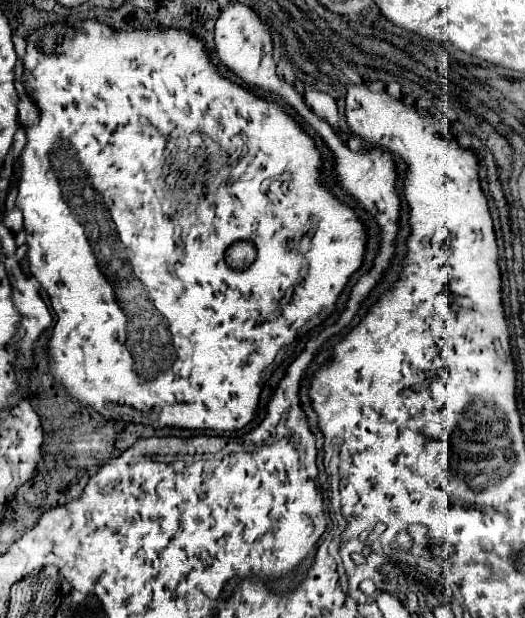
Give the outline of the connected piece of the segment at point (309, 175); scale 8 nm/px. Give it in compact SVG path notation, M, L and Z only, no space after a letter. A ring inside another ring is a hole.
M85 21L85 23L81 23L81 25L79 25L79 27L77 27L77 29L69 29L69 27L67 27L67 29L65 29L65 27L59 27L59 29L55 29L55 27L47 27L47 29L45 29L45 31L33 31L33 33L31 33L31 35L29 35L29 37L27 37L27 55L25 55L25 61L23 61L23 63L25 63L25 71L29 71L29 75L31 75L31 79L29 79L29 91L31 91L31 93L33 93L33 97L35 97L35 101L37 101L37 107L39 107L39 113L41 113L41 123L39 123L39 125L37 125L37 127L33 127L33 129L29 129L29 131L27 131L27 145L25 145L25 153L23 153L23 179L21 179L21 181L19 181L19 195L17 195L17 207L19 207L19 209L21 209L21 211L23 211L23 221L25 221L25 229L27 229L27 245L29 245L29 251L27 251L27 259L29 259L29 269L31 269L31 275L33 275L33 277L35 277L35 279L37 279L37 281L39 281L39 283L41 283L41 287L43 287L43 289L45 289L45 291L47 291L47 293L49 293L49 297L51 297L51 305L53 305L53 313L55 313L55 317L57 317L57 321L55 321L55 333L53 333L53 337L51 337L51 341L49 341L49 355L51 355L51 361L49 361L49 371L51 371L51 373L53 373L53 375L55 375L55 381L61 381L61 383L63 383L63 387L65 387L65 389L67 389L67 393L69 393L69 395L71 395L71 397L73 397L73 399L75 399L75 401L79 401L79 403L81 403L81 405L89 405L89 407L93 407L93 409L95 409L95 411L99 411L99 413L101 413L101 415L105 415L105 417L109 417L109 419L113 419L113 417L123 417L123 419L129 419L129 421L135 421L135 423L145 423L145 425L151 425L151 427L181 427L181 429L215 429L215 431L235 431L235 429L241 429L241 427L245 427L245 425L247 425L247 423L249 423L249 421L251 421L251 419L253 419L253 417L255 417L255 411L257 411L257 403L259 403L259 393L261 393L261 389L263 389L263 383L265 383L265 375L263 375L263 371L265 371L265 369L267 369L267 367L269 367L269 365L271 365L271 363L273 363L273 361L274 361L274 358L275 358L275 356L276 356L276 355L277 355L277 353L278 353L278 352L279 352L279 350L280 350L280 349L282 349L282 348L283 348L283 347L284 347L284 346L286 346L286 345L289 345L289 344L291 344L291 343L293 343L293 342L294 342L294 341L295 341L295 340L296 340L296 339L297 339L297 337L298 337L298 332L299 332L299 330L300 330L300 329L301 329L301 328L302 328L302 327L303 327L303 326L304 326L304 325L305 325L305 324L306 324L306 323L307 323L307 322L308 322L308 321L309 321L309 320L310 320L310 318L311 318L311 315L317 315L317 316L318 316L318 315L319 315L319 316L320 316L320 314L322 314L322 319L320 319L320 324L322 324L322 323L323 323L323 322L324 322L324 321L325 321L325 320L326 320L326 319L327 319L327 318L328 318L328 317L329 317L329 315L330 315L330 314L332 314L332 313L333 313L333 312L334 312L334 310L335 310L335 304L336 304L336 301L337 301L337 300L338 300L338 297L339 297L339 295L340 295L340 294L341 294L341 292L342 292L342 290L343 290L343 288L344 288L344 287L345 287L345 286L346 286L346 284L347 284L347 283L348 283L348 281L349 281L349 278L350 278L350 277L351 277L351 276L352 276L352 275L353 275L353 273L355 273L355 272L356 272L356 271L357 271L357 270L358 270L358 269L359 269L359 268L360 268L360 267L361 267L361 261L363 261L363 260L364 260L364 255L365 255L365 251L366 251L366 237L367 237L367 230L366 230L366 227L365 227L365 226L364 226L364 224L363 224L363 223L362 223L362 222L361 222L361 221L360 221L360 219L359 219L359 218L358 218L358 217L357 217L357 215L356 215L356 213L355 213L355 211L354 211L354 209L352 209L352 208L350 208L350 207L347 207L347 205L343 205L343 203L341 203L341 201L339 201L339 199L337 199L337 197L333 197L333 193L331 193L331 191L329 191L329 189L327 189L327 186L326 186L326 185L325 185L325 183L324 183L324 182L323 182L323 180L322 180L322 179L320 179L320 178L321 178L321 167L322 167L322 164L323 164L323 162L324 162L324 159L323 159L323 158L322 158L322 154L321 154L321 151L319 151L319 150L318 150L318 149L317 149L317 147L316 147L316 145L315 145L315 141L314 141L314 139L313 139L313 136L312 136L312 135L311 135L311 134L310 134L310 133L309 133L309 132L308 132L308 131L307 131L307 130L305 130L305 129L304 129L304 128L303 128L303 126L302 126L302 125L297 125L297 123L295 123L295 119L293 119L293 117L291 117L291 115L287 115L287 113L285 113L285 111L283 111L283 109L279 109L279 107L277 107L277 105L275 105L275 103L267 103L267 101L261 101L261 99L257 99L257 97L255 97L255 95L251 95L251 93L249 93L249 91L247 91L247 89L245 89L245 87L241 87L241 85L237 85L237 83L233 83L233 81L229 81L229 79L225 79L225 77L221 77L221 75L219 75L219 73L217 73L217 71L215 71L215 67L213 67L213 65L211 65L211 61L209 61L209 55L207 55L207 51L205 51L205 47L203 47L203 43L201 43L201 41L197 41L197 39L195 39L195 37L191 37L191 35L189 35L189 33L185 33L185 31L177 31L177 29L165 29L165 31L157 31L157 29L153 29L153 31L127 31L127 33L115 33L115 31L113 31L113 29L111 29L111 27L107 27L107 25L103 25L103 23L97 23L97 21ZM239 130L244 130L244 132L245 132L245 133L246 133L246 135L247 135L247 137L248 137L248 138L249 138L249 139L250 139L250 141L254 141L254 140L255 140L255 141L262 141L262 142L257 142L257 146L260 146L260 149L261 149L261 150L260 150L260 152L258 152L258 154L257 154L257 155L255 155L255 156L253 156L253 155L251 155L251 154L249 154L249 153L248 153L248 154L247 154L247 155L246 155L246 156L245 156L245 157L244 157L244 158L243 158L243 159L242 159L242 160L241 160L241 161L239 161L239 163L238 163L238 164L237 164L237 165L236 165L236 168L234 168L234 169L233 169L233 170L232 170L232 172L231 172L231 173L230 173L230 175L229 175L229 177L228 177L228 179L226 179L226 180L225 180L225 181L224 181L224 182L223 182L223 183L222 183L222 184L221 184L221 185L220 185L220 186L219 186L219 187L218 187L218 191L215 191L215 193L209 193L209 192L208 192L208 191L207 191L207 189L206 189L206 183L207 183L207 182L208 182L208 180L209 180L209 179L210 179L210 177L204 177L204 176L213 176L213 175L214 175L214 174L216 174L216 172L217 172L217 171L216 171L216 170L214 170L214 169L211 169L211 168L209 168L209 169L208 169L208 171L207 171L207 170L206 170L206 169L205 169L205 167L204 167L204 166L202 166L202 167L200 167L200 168L194 168L194 169L193 169L193 172L192 172L192 174L191 174L191 175L189 175L189 176L186 176L186 171L185 171L185 167L174 167L174 168L170 168L170 167L169 167L169 166L168 166L168 165L166 165L166 166L165 166L165 167L164 167L164 168L163 168L163 173L162 173L162 175L161 175L161 177L160 177L160 178L159 178L159 180L164 180L164 182L165 182L165 184L167 184L167 185L168 185L168 188L167 188L167 189L166 189L166 190L165 190L165 197L167 197L167 198L168 198L168 199L169 199L169 201L170 201L170 202L171 202L171 205L172 205L172 207L173 207L173 208L174 208L174 212L179 212L179 211L180 211L180 208L179 208L179 206L180 206L180 203L181 203L181 202L183 202L183 201L184 201L184 199L185 199L185 195L186 195L186 194L187 194L187 192L188 192L188 191L190 191L190 190L192 190L192 189L193 189L193 190L194 190L194 185L195 185L195 184L196 184L196 183L197 183L197 182L198 182L198 180L199 180L199 179L201 179L201 178L202 178L202 179L203 179L203 182L202 182L202 183L201 183L201 186L202 186L202 187L201 187L201 190L200 190L200 192L201 192L201 193L200 193L200 194L201 194L201 195L204 195L204 197L201 197L201 198L200 198L200 199L199 199L199 202L198 202L198 203L197 203L197 204L196 204L196 205L189 205L189 206L188 206L188 207L187 207L187 208L186 208L186 209L185 209L185 210L183 210L183 211L182 211L182 213L181 213L181 214L180 214L180 217L192 217L192 223L191 223L191 227L189 227L189 225L187 225L187 229L185 229L185 233L183 233L183 235L181 235L181 237L183 237L183 243L185 243L185 249L181 249L181 257L179 257L179 259L169 259L169 257L173 257L173 255L175 255L175 253L179 253L179 247L177 247L177 243L175 243L175 237L173 237L173 235L175 235L175 221L174 221L174 219L173 219L173 218L172 218L172 217L171 217L171 216L167 216L167 215L165 215L165 213L163 213L163 209L161 209L161 201L159 201L159 197L157 197L157 193L155 193L155 189L153 189L153 185L151 185L151 183L149 183L149 181L147 181L147 179L145 179L145 177L147 177L147 171L145 171L145 169L143 169L143 164L164 164L164 162L165 162L165 160L166 160L166 159L169 159L169 160L173 160L173 159L174 159L174 158L175 158L175 157L176 157L176 154L177 154L177 153L178 153L178 148L177 148L177 147L176 147L176 146L172 146L172 145L169 145L169 144L168 144L168 142L167 142L167 137L185 137L185 139L188 139L188 141L189 141L189 145L190 145L190 146L189 146L189 148L188 148L188 150L187 150L187 153L188 153L188 155L189 155L189 156L190 156L190 159L189 159L189 161L197 161L197 160L201 160L201 159L202 159L202 165L203 165L203 164L204 164L204 162L205 162L205 161L206 161L206 159L207 159L207 155L208 155L208 154L207 154L207 152L206 152L206 148L205 148L205 147L204 147L204 146L203 146L203 144L202 144L202 143L201 143L201 142L199 142L199 141L197 141L197 142L196 142L196 139L194 139L194 138L190 138L190 135L191 135L191 133L195 133L195 131L199 131L199 133L203 133L203 135L209 135L209 137L215 137L215 135L216 135L216 136L228 136L228 140L229 140L229 139L231 139L231 138L232 138L232 137L233 137L233 136L235 136L235 135L236 135L236 134L237 134L237 132L239 132ZM307 237L309 237L309 239L314 239L314 244L315 244L315 242L316 242L316 246L315 246L315 245L314 245L314 246L312 246L312 247L311 247L311 248L310 248L310 249L307 249L307 251L305 251L305 255L303 255L303 257L305 257L305 261L303 261L303 257L301 257L301 249L303 249L303 239L307 239ZM238 240L249 240L249 241L253 241L253 243L255 243L255 247L257 247L257 259L255 259L255 263L253 263L253 265L251 265L251 267L249 267L249 269L245 269L245 271L233 271L233 269L229 269L229 266L228 266L228 265L227 265L227 263L226 263L226 262L225 262L225 257L223 257L223 255L225 255L225 249L227 249L227 247L229 247L229 245L231 245L231 244L233 244L233 243L234 243L234 242L235 242L235 241L238 241ZM293 287L295 287L295 288L296 288L296 289L294 289L294 292L293 292L293 294L294 294L294 295L293 295L293 296L292 296L292 299L291 299L291 300L293 300L293 301L290 301L290 302L289 302L289 303L288 303L288 304L287 304L287 305L285 305L285 306L284 306L284 307L283 307L283 308L282 308L282 313L281 313L281 315L280 315L280 316L279 316L279 317L278 317L278 318L276 318L276 319L275 319L275 320L273 320L273 321L271 321L271 313L273 313L273 311L281 311L281 305L283 305L283 299L285 299L285 297L287 297L287 293L291 293L291 289L293 289ZM123 405L125 405L125 407L133 407L133 409L137 409L137 411L107 411L107 409L115 409L115 407L117 407L117 409L119 409L119 407L123 407Z

